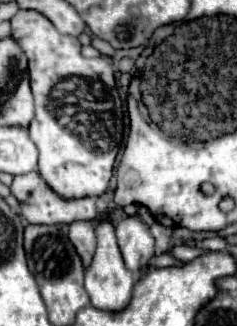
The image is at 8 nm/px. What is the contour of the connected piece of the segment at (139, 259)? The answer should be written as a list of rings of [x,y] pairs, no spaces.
[[[138,215],[124,217],[116,225],[116,239],[124,257],[124,265],[132,273],[144,269],[154,255],[154,237]]]

